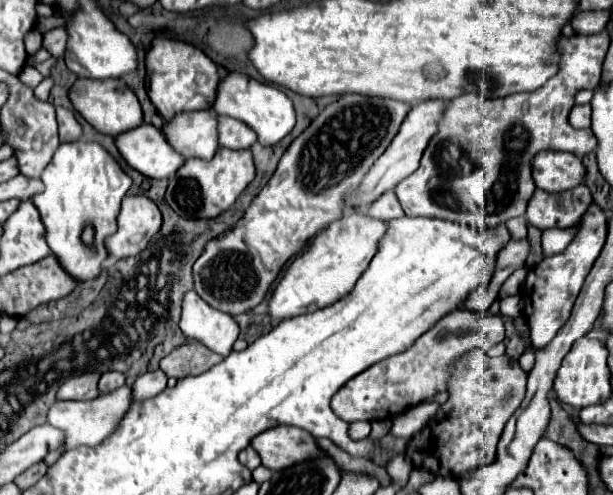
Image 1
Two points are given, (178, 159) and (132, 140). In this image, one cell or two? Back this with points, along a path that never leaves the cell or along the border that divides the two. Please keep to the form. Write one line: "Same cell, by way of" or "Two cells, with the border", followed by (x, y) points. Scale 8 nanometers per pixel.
Same cell, by way of (154, 155)

